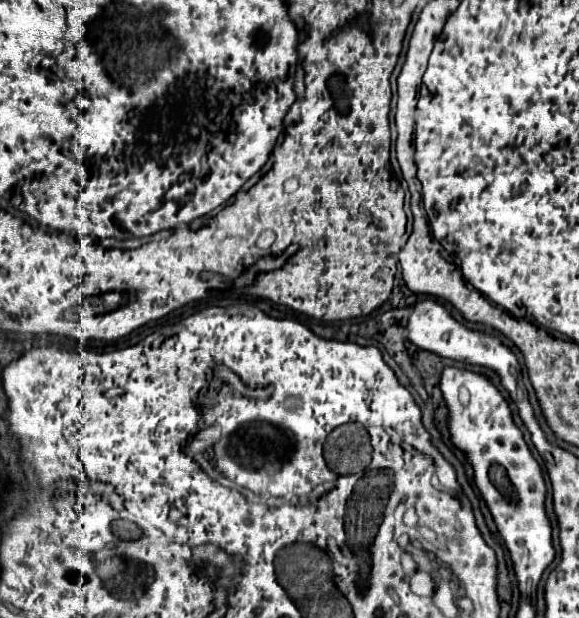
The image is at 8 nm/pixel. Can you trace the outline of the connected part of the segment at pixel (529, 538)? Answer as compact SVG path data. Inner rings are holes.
M446 367L442 371L440 389L444 393L446 405L448 405L448 427L452 433L452 443L462 449L468 457L468 461L474 467L474 481L488 503L488 509L496 521L496 527L512 555L514 571L518 577L518 587L524 593L526 581L532 579L534 583L540 581L546 567L554 561L556 551L552 545L552 523L546 515L546 483L542 477L542 469L538 461L534 459L530 447L524 441L524 433L518 429L518 425L512 419L512 411L502 397L502 393L496 389L490 377L484 373L458 369L458 367ZM492 465L502 465L514 483L518 491L518 505L508 503L502 493L492 485L488 473Z

